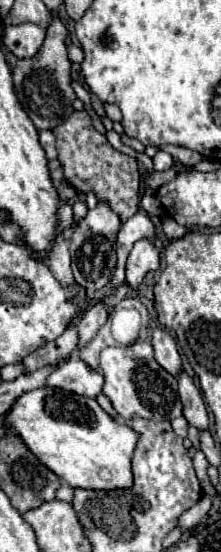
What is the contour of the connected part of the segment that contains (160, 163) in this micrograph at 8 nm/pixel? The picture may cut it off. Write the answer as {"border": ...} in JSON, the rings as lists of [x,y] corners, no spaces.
{"border":[[[158,150],[152,160],[154,160],[154,170],[168,170],[168,168],[174,166],[172,156],[168,152],[164,152],[164,150]]]}

